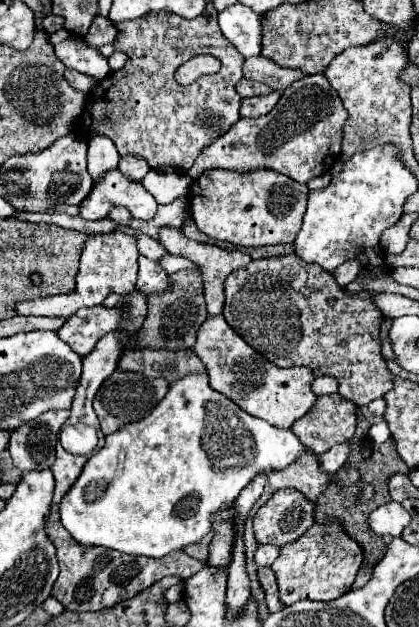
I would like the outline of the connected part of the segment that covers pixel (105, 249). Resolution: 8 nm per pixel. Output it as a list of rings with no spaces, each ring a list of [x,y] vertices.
[[[97,234],[91,236],[85,242],[79,272],[77,272],[77,284],[71,294],[57,294],[47,298],[37,298],[29,302],[17,304],[17,314],[23,316],[57,316],[57,318],[71,318],[79,308],[85,306],[97,306],[101,304],[111,292],[127,294],[137,284],[137,244],[135,238],[129,238],[125,234]]]

